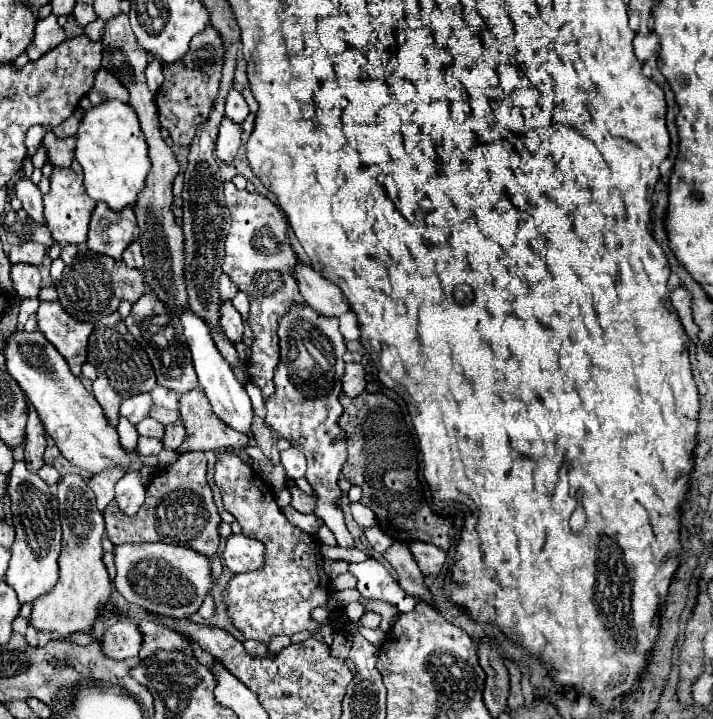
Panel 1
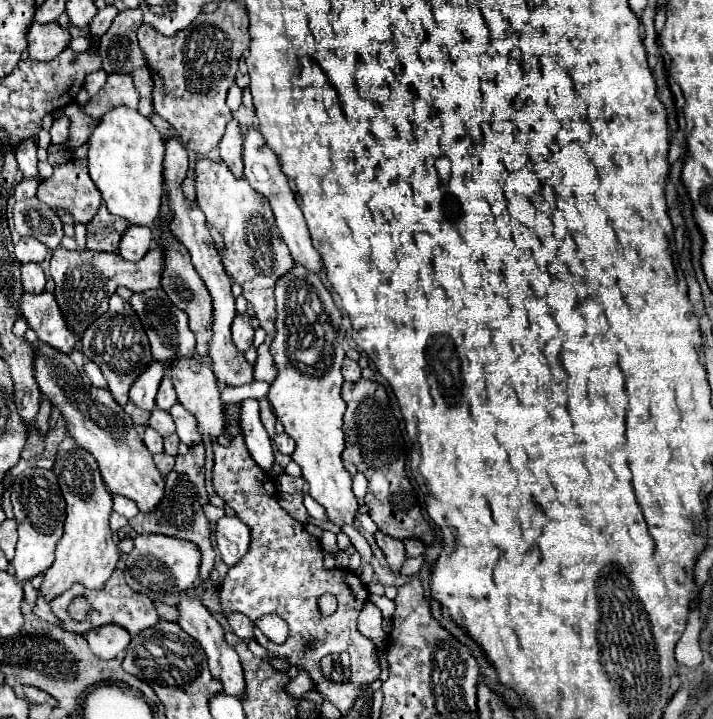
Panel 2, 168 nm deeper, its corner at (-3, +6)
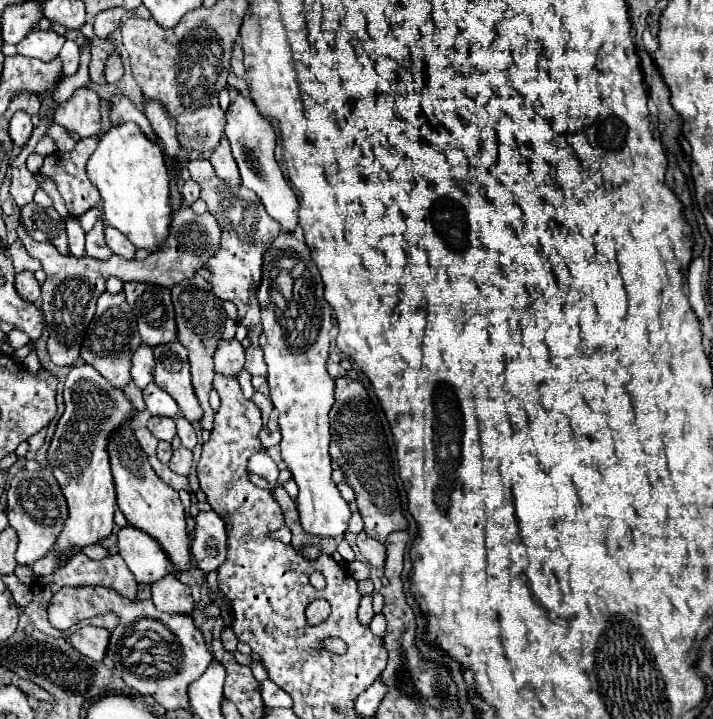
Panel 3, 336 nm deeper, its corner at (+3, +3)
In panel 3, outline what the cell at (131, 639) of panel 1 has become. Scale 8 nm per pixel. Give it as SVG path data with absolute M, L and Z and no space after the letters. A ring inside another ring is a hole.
M81 627L69 637L71 645L93 661L103 661L109 647L109 631L99 627Z

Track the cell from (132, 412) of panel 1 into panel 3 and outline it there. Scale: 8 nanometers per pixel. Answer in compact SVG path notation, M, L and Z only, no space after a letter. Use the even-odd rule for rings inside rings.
M141 345L133 357L133 367L131 367L131 379L133 383L141 389L147 387L153 381L153 369L155 369L155 359L153 359L153 349L147 345Z

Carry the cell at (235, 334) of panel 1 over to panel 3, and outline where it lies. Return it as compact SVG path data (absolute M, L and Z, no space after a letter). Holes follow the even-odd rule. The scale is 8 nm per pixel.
M221 339L215 351L215 371L223 375L237 375L245 365L245 349L233 339Z

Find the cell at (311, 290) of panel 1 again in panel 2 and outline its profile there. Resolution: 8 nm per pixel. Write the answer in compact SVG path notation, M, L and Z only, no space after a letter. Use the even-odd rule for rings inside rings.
M253 126L249 128L249 132L247 132L245 140L243 140L243 164L245 164L245 178L247 178L247 182L269 200L271 210L275 214L277 228L281 232L281 238L289 246L291 254L293 254L293 260L305 264L305 268L309 268L311 272L317 272L319 274L323 262L321 262L319 252L311 244L311 238L309 238L309 230L307 230L303 212L301 212L301 208L299 208L299 204L295 200L295 192L291 190L289 180L287 180L287 176L281 170L281 164L279 164L277 154L271 148L267 148L261 132L257 128L253 128Z

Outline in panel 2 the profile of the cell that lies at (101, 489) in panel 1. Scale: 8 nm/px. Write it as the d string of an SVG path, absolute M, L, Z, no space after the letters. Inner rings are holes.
M113 511L111 513L109 523L110 523L110 528L113 532L113 538L114 538L115 542L117 543L118 541L120 541L118 532L120 531L120 529L122 529L126 525L128 525L128 520L124 516L121 516L118 513L116 513L115 511Z

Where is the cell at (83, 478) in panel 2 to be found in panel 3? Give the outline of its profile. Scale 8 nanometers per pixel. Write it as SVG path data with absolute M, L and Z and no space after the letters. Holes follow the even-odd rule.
M79 365L73 367L65 381L65 413L57 423L55 435L51 439L49 451L47 451L47 463L53 467L53 475L67 499L69 517L67 523L55 541L55 547L51 549L57 555L57 567L63 567L69 557L63 557L63 553L69 553L73 549L85 549L89 545L97 545L103 539L107 539L113 531L113 513L115 513L115 487L109 467L109 455L107 455L107 437L115 427L119 427L123 421L127 421L133 413L131 403L123 397L123 391L117 387L111 387L91 365Z

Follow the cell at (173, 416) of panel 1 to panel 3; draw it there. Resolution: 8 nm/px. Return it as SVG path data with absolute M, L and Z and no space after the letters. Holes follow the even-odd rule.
M181 415L175 417L175 423L177 423L177 437L181 439L181 445L187 449L193 449L197 445L197 433L195 433L193 425Z

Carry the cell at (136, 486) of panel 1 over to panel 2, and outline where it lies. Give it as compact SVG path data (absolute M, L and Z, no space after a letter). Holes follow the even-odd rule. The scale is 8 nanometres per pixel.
M115 496L113 498L113 510L119 512L121 516L125 516L125 518L133 518L139 512L137 506L135 506L135 502L131 502L129 498L123 498L123 496Z

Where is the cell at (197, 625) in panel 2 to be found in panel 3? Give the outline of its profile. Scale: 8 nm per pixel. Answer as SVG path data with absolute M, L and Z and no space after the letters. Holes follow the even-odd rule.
M173 573L165 579L151 585L153 603L159 611L165 613L179 613L179 615L191 615L195 609L195 601L191 597L191 591L187 585L183 585Z

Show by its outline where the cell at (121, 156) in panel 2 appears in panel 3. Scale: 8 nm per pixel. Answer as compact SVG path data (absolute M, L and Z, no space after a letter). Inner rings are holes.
M135 123L113 125L99 137L97 149L87 163L89 181L97 187L103 203L103 219L119 229L133 245L155 251L169 229L169 175L161 147L151 143Z

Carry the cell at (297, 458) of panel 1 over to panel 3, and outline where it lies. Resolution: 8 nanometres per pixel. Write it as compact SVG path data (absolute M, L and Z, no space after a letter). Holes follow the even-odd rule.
M263 429L263 431L259 433L259 439L261 439L261 445L263 445L265 449L269 449L269 447L273 447L273 445L279 445L279 443L281 443L281 433L279 433L279 431Z

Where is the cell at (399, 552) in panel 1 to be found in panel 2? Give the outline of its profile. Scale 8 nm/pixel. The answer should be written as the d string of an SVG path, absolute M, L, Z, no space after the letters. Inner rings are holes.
M379 530L375 532L375 542L377 542L377 546L383 550L385 560L387 560L387 564L391 566L391 570L393 570L393 572L399 572L399 568L401 568L403 562L405 562L403 542L397 540L397 538L391 538L391 536L387 536L387 534L379 532Z

